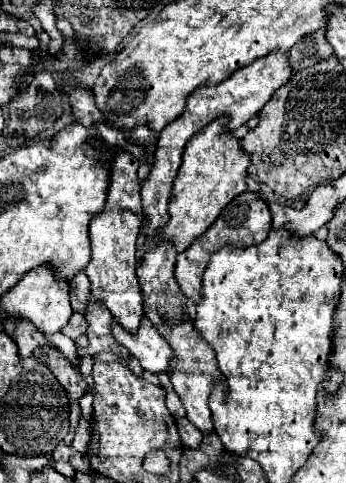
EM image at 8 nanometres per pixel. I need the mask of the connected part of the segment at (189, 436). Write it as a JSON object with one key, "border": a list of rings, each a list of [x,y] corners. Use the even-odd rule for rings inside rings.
{"border":[[[186,417],[179,419],[176,421],[177,429],[179,429],[179,435],[181,435],[181,441],[183,441],[183,445],[185,447],[191,447],[191,449],[195,449],[195,447],[199,447],[202,441],[201,432],[187,421]]]}

